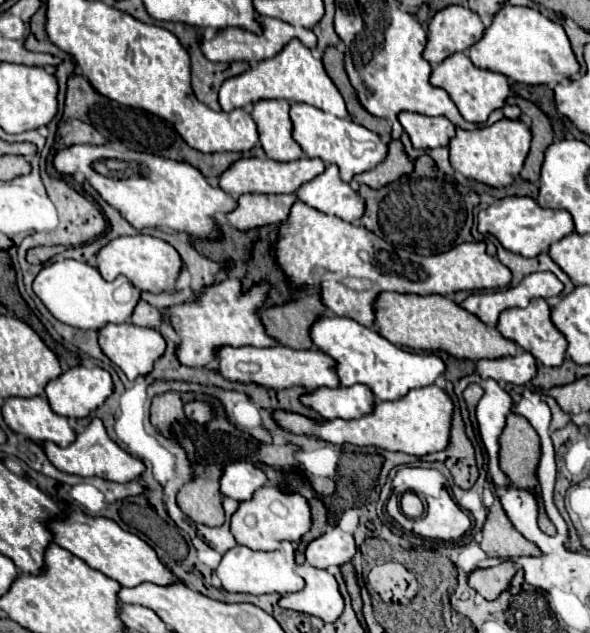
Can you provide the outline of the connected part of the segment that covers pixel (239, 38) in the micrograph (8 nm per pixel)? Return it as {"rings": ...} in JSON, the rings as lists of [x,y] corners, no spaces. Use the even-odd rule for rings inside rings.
{"rings":[[[260,16],[260,26],[262,26],[262,34],[252,34],[248,30],[242,30],[242,28],[226,28],[226,30],[220,30],[214,38],[210,40],[202,40],[200,46],[206,54],[208,60],[212,62],[238,62],[238,60],[244,60],[244,62],[250,62],[250,64],[258,64],[262,60],[268,60],[268,58],[274,58],[292,38],[298,38],[306,48],[316,48],[316,36],[312,30],[308,28],[296,28],[296,26],[290,26],[278,18],[268,18],[268,16]]]}

